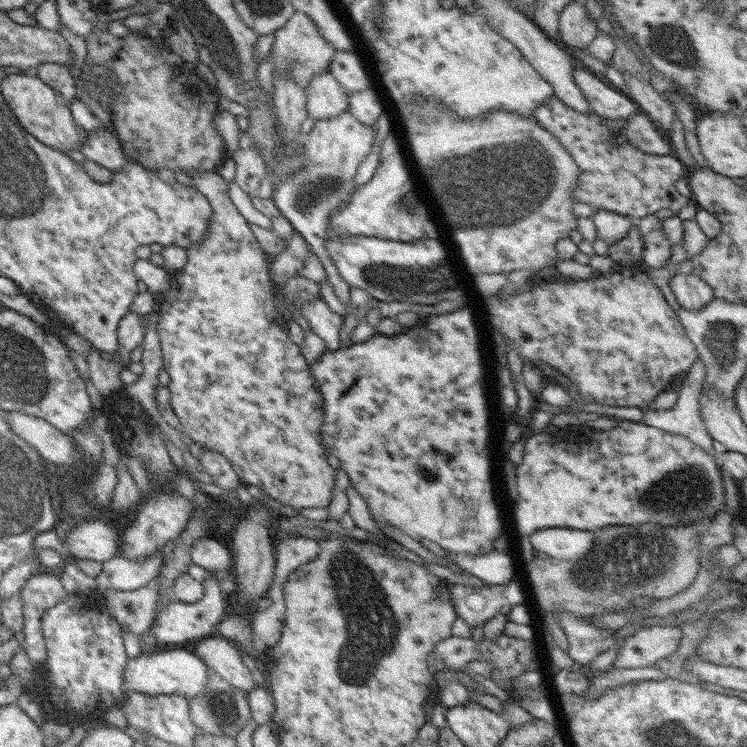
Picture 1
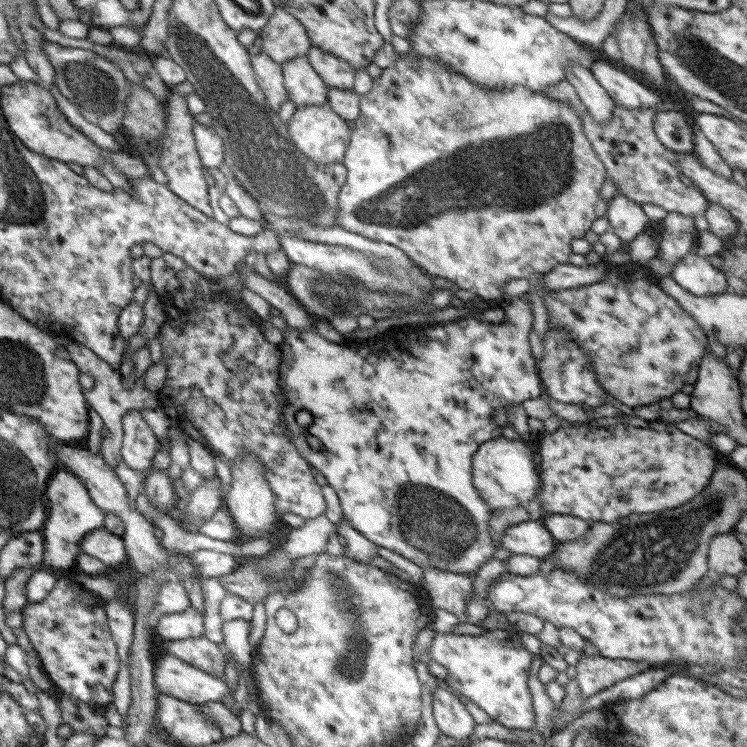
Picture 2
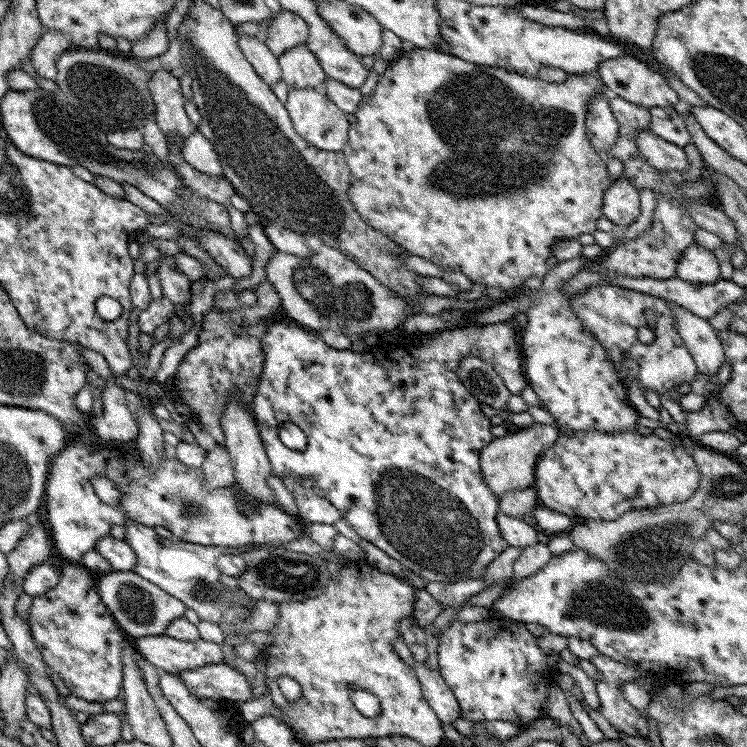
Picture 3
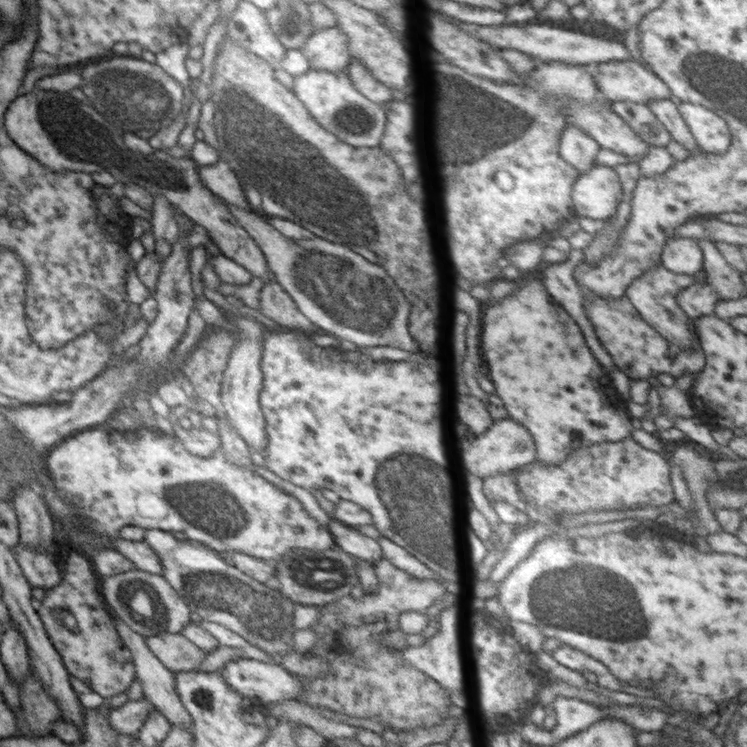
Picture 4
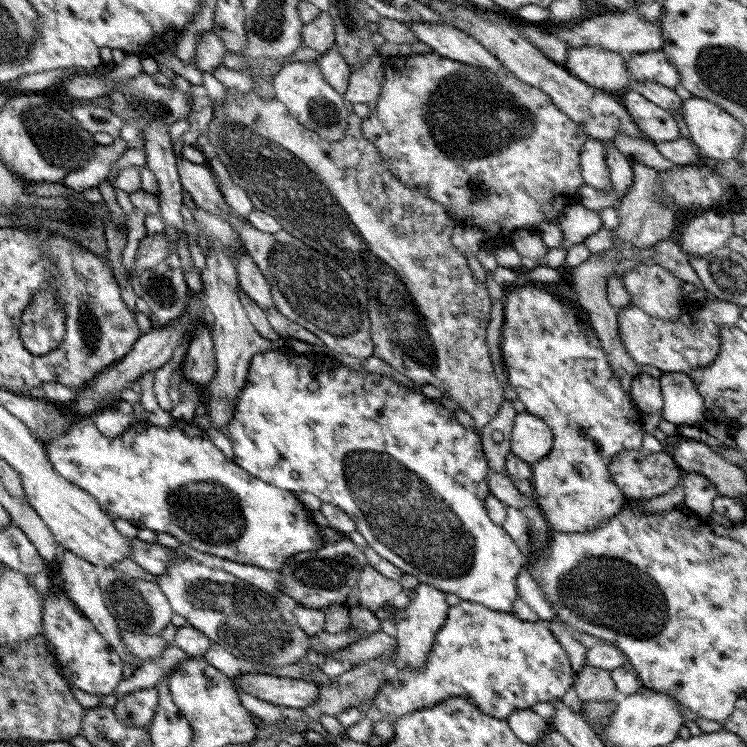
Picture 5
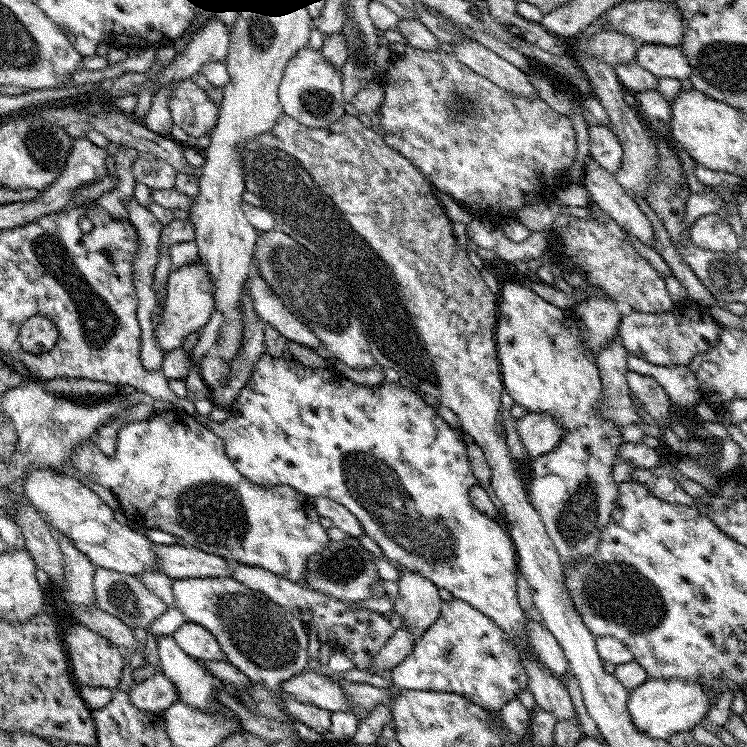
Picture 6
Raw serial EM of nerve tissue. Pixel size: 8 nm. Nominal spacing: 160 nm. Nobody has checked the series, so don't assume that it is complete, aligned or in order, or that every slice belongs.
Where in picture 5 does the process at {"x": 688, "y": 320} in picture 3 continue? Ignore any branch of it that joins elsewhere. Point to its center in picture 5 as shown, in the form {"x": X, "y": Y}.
{"x": 655, "y": 289}

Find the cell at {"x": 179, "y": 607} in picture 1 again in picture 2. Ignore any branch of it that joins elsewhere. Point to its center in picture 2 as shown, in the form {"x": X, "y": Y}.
{"x": 188, "y": 625}

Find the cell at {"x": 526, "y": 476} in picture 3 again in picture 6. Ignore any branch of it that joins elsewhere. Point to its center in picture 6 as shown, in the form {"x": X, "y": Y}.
{"x": 541, "y": 435}

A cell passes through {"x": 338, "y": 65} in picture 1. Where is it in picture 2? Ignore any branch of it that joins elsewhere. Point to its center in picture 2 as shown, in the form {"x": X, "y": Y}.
{"x": 337, "y": 74}

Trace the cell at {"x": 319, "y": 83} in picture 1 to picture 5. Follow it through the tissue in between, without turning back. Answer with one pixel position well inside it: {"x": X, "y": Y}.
{"x": 320, "y": 36}

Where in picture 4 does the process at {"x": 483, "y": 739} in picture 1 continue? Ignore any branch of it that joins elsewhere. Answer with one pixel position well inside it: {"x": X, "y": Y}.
{"x": 443, "y": 656}

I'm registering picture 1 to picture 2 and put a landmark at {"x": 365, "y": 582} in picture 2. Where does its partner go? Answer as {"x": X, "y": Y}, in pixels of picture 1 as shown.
{"x": 381, "y": 577}

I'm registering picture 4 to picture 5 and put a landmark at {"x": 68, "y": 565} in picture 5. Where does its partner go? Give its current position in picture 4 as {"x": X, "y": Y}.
{"x": 75, "y": 564}

